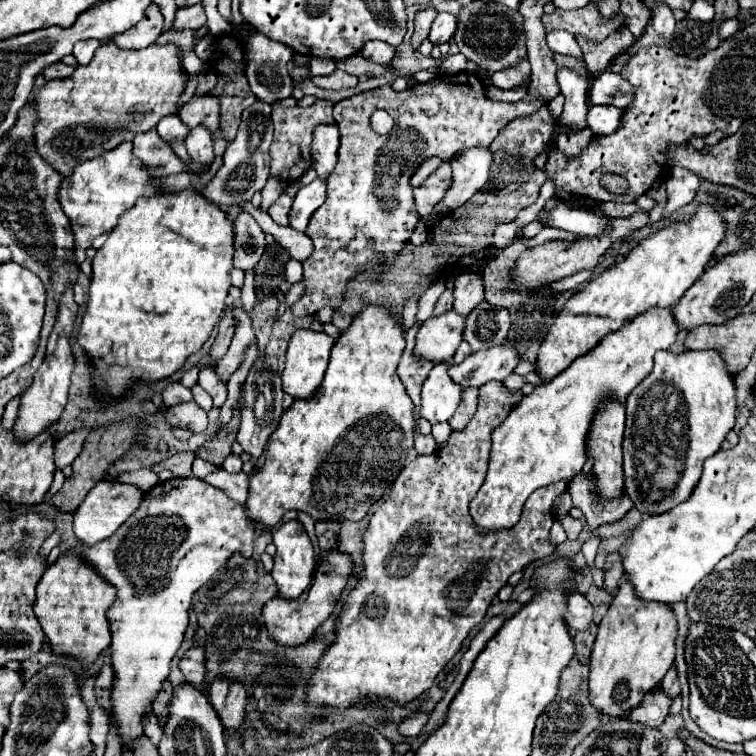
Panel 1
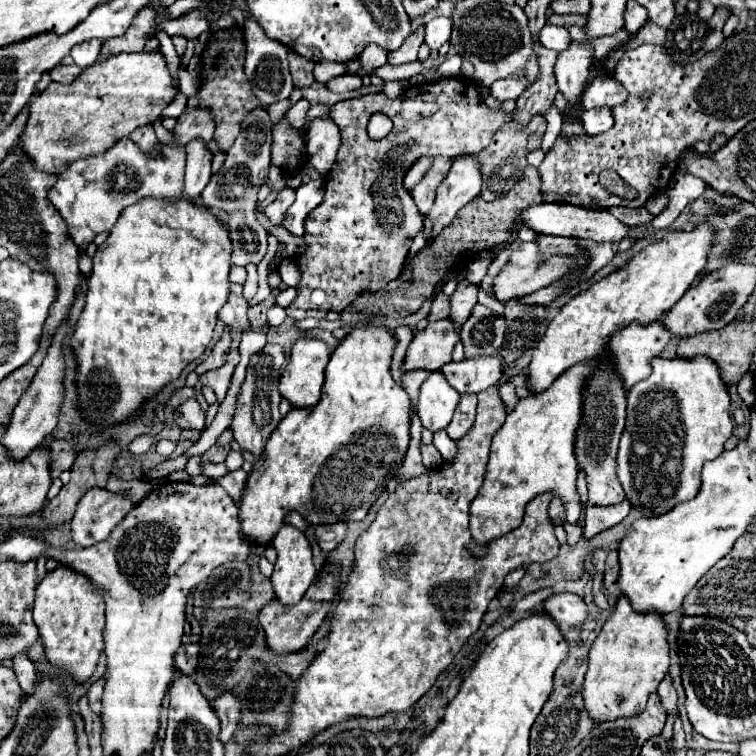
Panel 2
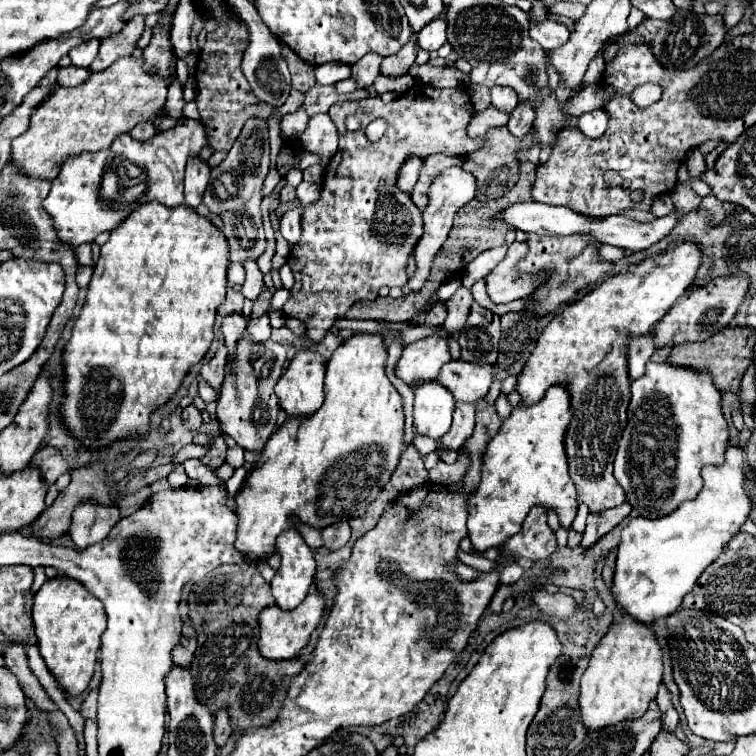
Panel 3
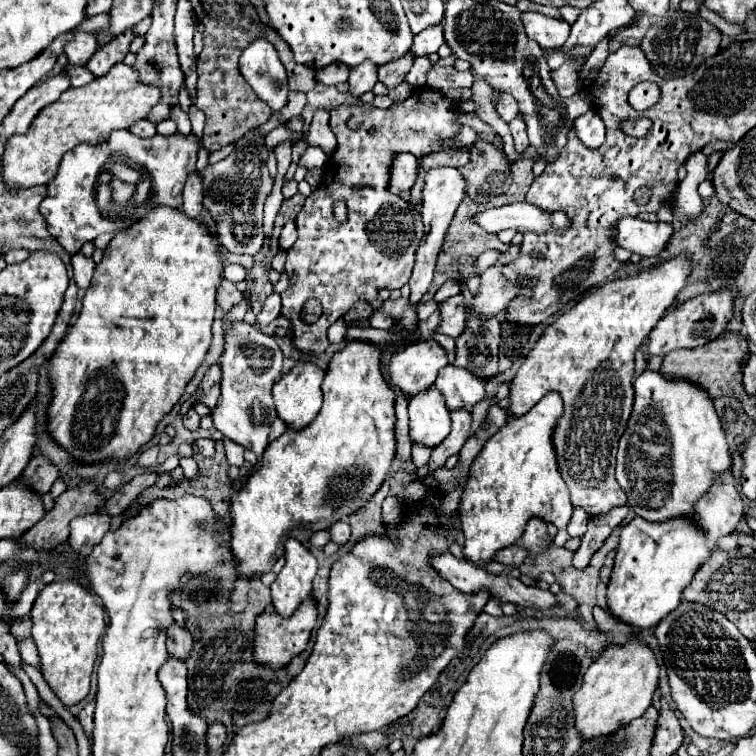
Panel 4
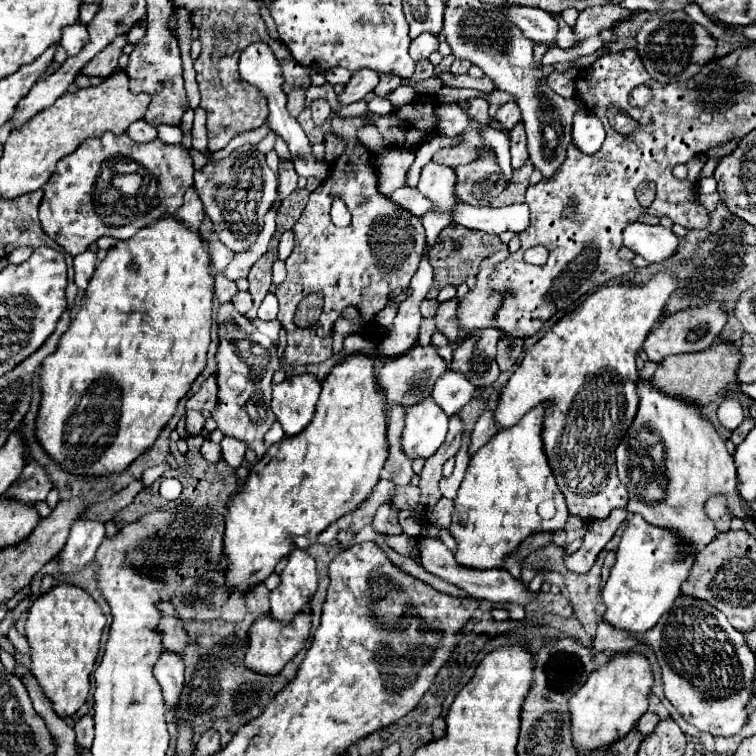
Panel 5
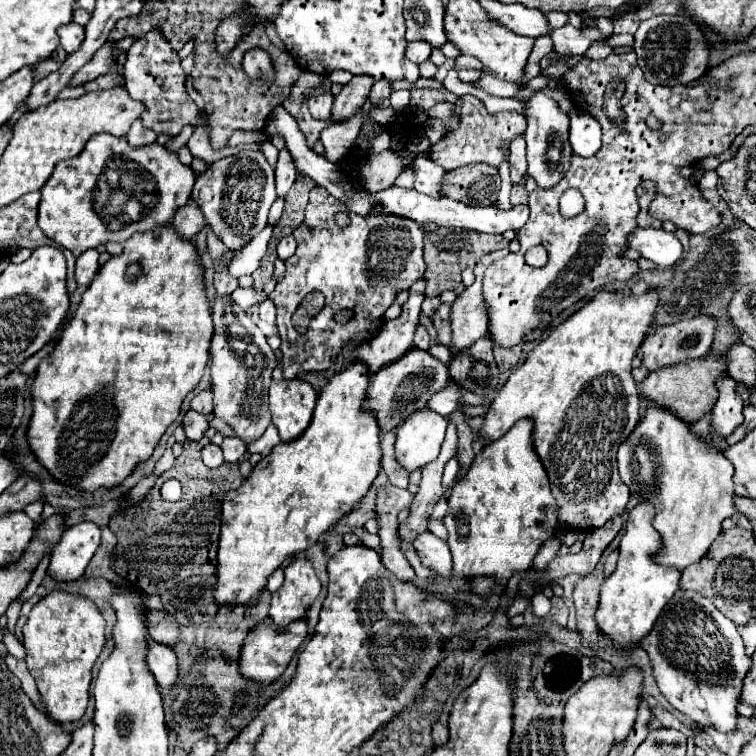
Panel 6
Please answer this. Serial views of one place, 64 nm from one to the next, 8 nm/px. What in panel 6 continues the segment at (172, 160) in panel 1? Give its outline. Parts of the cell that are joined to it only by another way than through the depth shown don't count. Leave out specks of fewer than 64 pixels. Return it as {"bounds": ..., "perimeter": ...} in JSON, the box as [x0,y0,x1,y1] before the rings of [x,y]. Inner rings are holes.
{"bounds":[126,118,156,146],"perimeter":[[[138,118],[138,120],[132,124],[130,132],[126,134],[126,140],[128,140],[132,146],[144,146],[144,144],[152,144],[152,142],[156,142],[156,134],[154,134],[152,130],[144,128],[142,120]]]}

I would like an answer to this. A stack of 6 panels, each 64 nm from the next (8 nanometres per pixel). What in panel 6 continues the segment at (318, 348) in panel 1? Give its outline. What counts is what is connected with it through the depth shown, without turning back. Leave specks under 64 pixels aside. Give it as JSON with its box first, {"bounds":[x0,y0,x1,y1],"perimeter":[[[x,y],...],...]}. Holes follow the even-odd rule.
{"bounds":[270,380,316,442],"perimeter":[[[282,380],[270,384],[272,424],[284,442],[298,438],[310,424],[316,406],[316,390],[306,380]]]}

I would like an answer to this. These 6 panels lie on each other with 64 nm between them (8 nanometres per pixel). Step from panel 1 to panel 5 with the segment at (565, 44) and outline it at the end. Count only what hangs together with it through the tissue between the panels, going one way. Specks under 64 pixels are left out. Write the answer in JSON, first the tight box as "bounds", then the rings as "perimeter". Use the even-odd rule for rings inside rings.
{"bounds":[504,6,560,46],"perimeter":[[[504,6],[504,10],[526,38],[546,46],[556,44],[556,34],[560,26],[548,12],[530,6],[508,6],[508,8]]]}

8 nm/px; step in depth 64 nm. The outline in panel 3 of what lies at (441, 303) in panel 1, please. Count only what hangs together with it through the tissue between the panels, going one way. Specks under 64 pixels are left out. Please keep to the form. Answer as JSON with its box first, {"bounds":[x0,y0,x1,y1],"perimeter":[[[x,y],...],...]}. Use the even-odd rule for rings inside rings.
{"bounds":[424,300,446,326],"perimeter":[[[436,300],[436,302],[428,308],[424,322],[426,322],[426,326],[436,326],[436,324],[442,324],[442,322],[444,322],[444,316],[446,316],[446,306],[444,306],[442,300]]]}

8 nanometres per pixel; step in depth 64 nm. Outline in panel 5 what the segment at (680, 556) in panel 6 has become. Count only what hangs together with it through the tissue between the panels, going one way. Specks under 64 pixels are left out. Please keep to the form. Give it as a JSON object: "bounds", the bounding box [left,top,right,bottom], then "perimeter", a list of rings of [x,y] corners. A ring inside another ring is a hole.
{"bounds":[616,380,746,550],"perimeter":[[[638,380],[638,396],[640,406],[634,416],[634,424],[624,434],[622,442],[616,448],[616,466],[618,466],[618,478],[628,488],[630,500],[626,510],[640,514],[646,522],[670,530],[678,530],[688,544],[692,544],[696,550],[702,550],[708,542],[716,538],[714,524],[704,514],[704,502],[712,494],[724,494],[728,498],[730,510],[742,518],[746,512],[740,506],[738,494],[736,494],[736,466],[732,460],[732,454],[726,448],[726,442],[720,438],[714,424],[702,414],[702,406],[688,402],[678,396],[668,396],[666,392],[660,392],[652,384],[652,380]]]}

